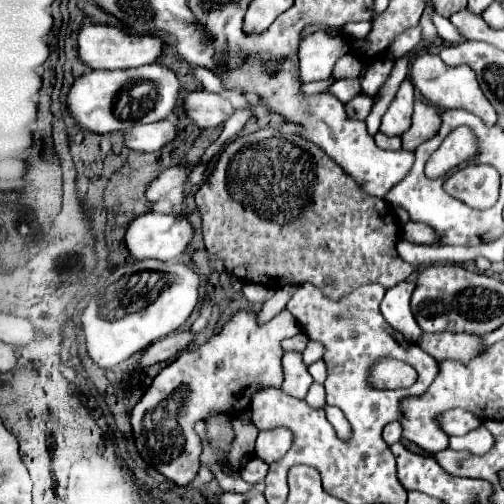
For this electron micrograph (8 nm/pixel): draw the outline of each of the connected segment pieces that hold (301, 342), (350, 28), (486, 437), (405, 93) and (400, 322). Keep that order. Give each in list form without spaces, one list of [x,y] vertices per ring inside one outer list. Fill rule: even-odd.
[[[298,333],[298,335],[282,341],[282,349],[286,349],[286,351],[304,351],[306,345],[308,345],[308,337],[304,337],[304,333]]]
[[[360,21],[360,23],[348,23],[344,27],[346,35],[352,35],[352,39],[364,39],[368,37],[368,33],[372,31],[372,23],[370,21]]]
[[[478,427],[462,437],[450,437],[450,449],[468,451],[468,453],[476,453],[476,455],[488,453],[488,449],[492,449],[492,443],[494,443],[494,437],[484,427]]]
[[[406,79],[402,81],[402,87],[398,89],[390,109],[382,117],[380,131],[388,137],[392,135],[402,135],[410,127],[410,117],[412,117],[412,107],[414,107],[414,87]]]
[[[402,281],[400,285],[394,285],[386,291],[384,301],[380,305],[380,311],[384,315],[384,319],[404,335],[406,341],[416,343],[420,339],[422,329],[418,327],[412,311],[410,311],[410,297],[414,291],[414,283],[412,281]]]

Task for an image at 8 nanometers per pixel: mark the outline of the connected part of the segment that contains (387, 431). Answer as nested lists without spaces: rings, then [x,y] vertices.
[[[398,421],[388,423],[388,425],[384,427],[384,441],[386,441],[388,445],[392,445],[392,443],[400,441],[400,437],[402,437],[402,427],[400,427],[400,423],[398,423]]]

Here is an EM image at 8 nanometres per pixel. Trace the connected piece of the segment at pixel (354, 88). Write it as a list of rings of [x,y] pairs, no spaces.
[[[338,79],[332,87],[330,87],[330,93],[336,95],[342,103],[348,103],[350,99],[354,99],[356,95],[360,95],[360,83],[358,79]]]

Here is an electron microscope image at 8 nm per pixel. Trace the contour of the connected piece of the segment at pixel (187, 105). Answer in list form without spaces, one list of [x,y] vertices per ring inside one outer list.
[[[192,91],[184,99],[184,115],[200,129],[214,129],[224,121],[224,115],[230,113],[230,105],[224,97],[206,93],[206,91]]]

